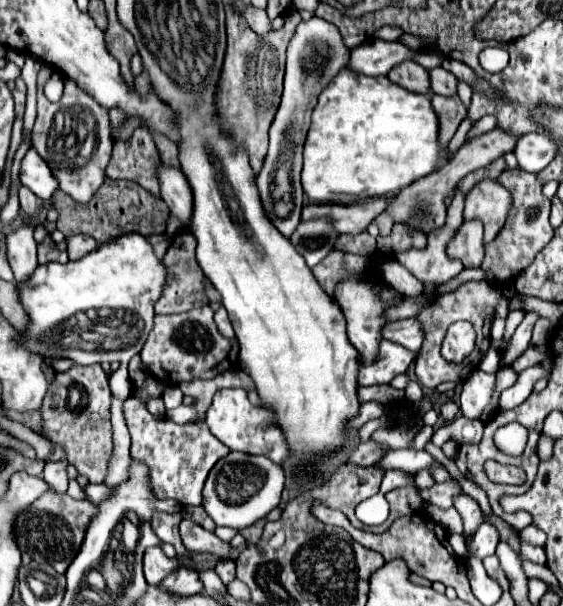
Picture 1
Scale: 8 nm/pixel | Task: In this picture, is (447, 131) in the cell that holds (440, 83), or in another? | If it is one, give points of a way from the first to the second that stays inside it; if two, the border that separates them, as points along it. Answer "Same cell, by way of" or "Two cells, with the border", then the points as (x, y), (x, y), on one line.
Two cells, with the border (430, 92), (445, 97), (456, 96)

